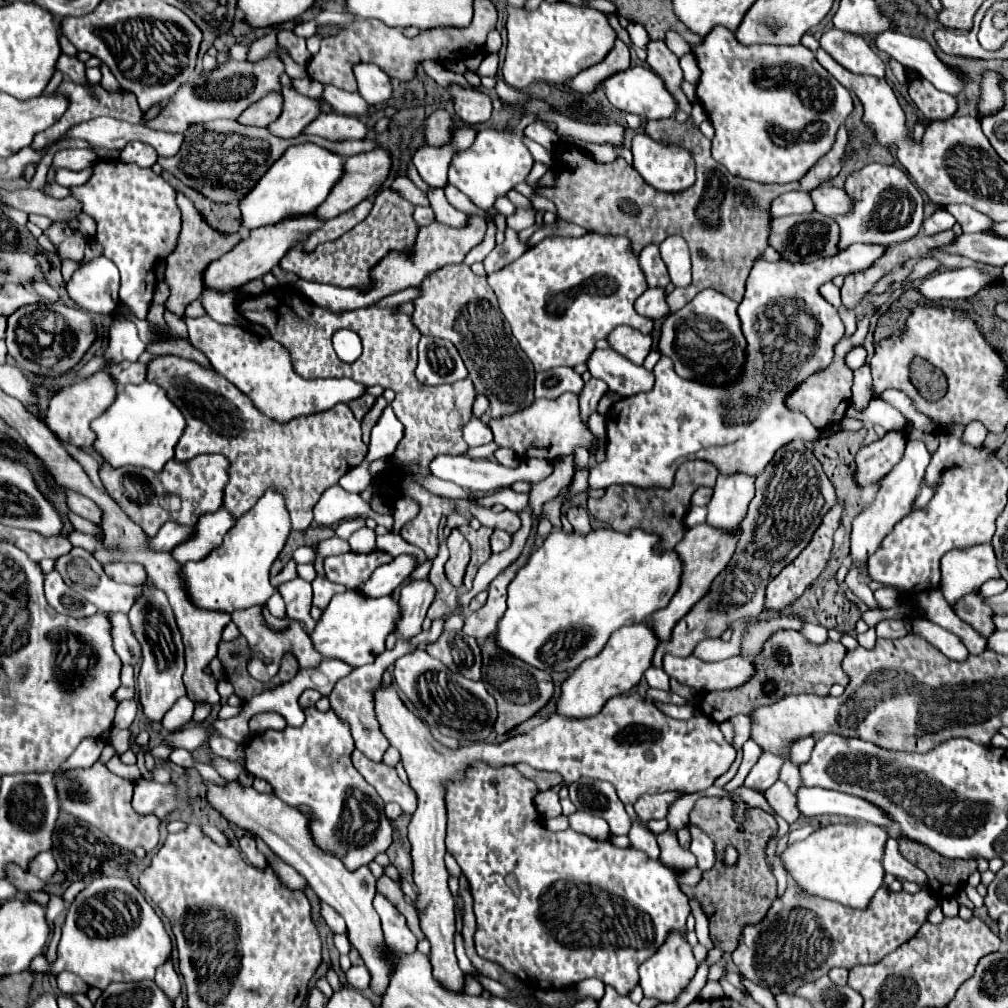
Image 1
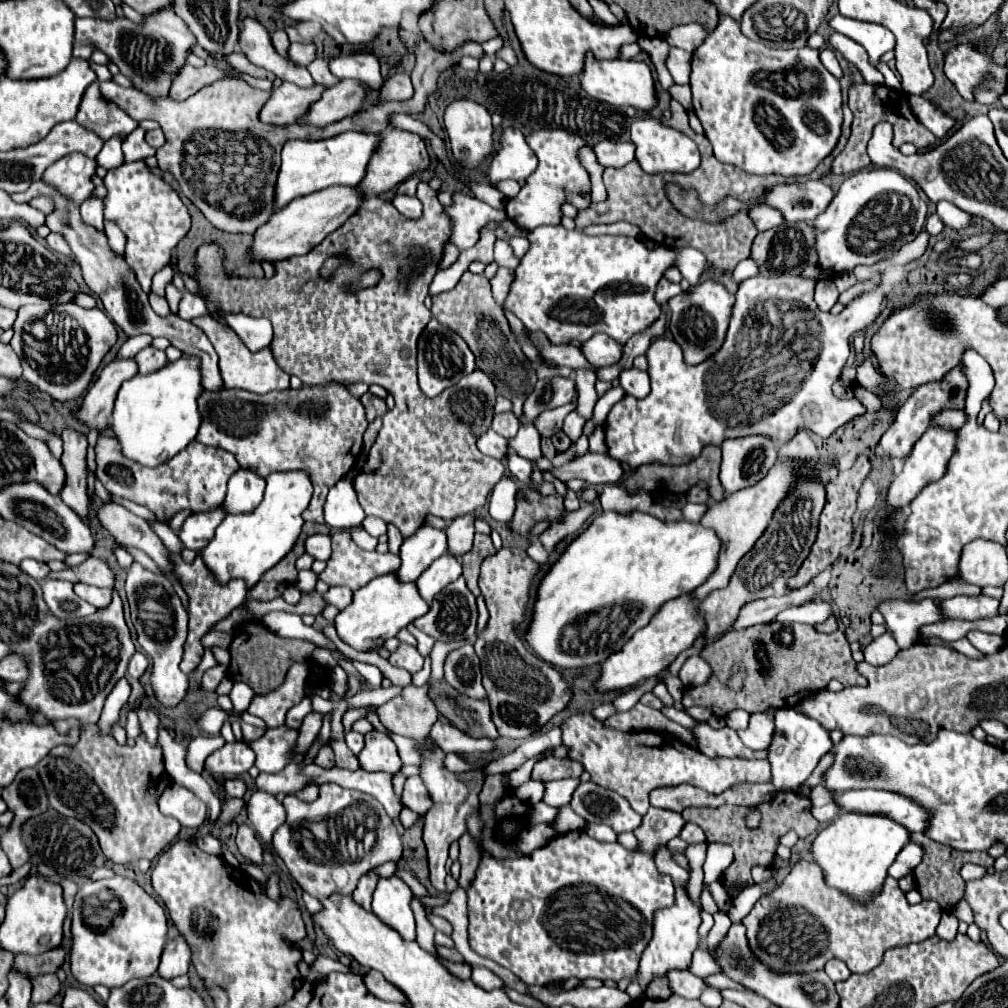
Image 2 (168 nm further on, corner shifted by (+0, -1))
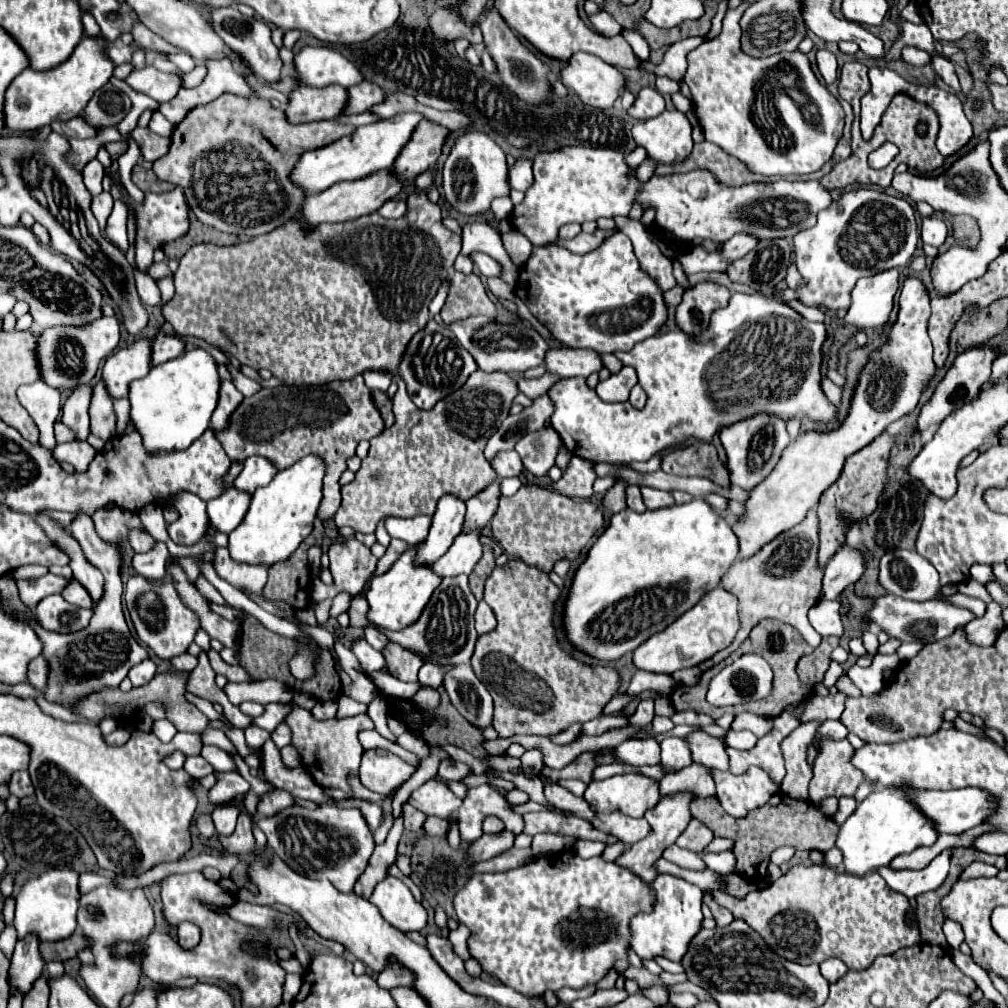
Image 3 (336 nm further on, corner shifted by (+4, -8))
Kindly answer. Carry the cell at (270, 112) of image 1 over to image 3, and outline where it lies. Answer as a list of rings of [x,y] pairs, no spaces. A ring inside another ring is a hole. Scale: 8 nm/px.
[[[299,85],[289,93],[289,103],[285,107],[285,115],[295,125],[319,121],[319,119],[333,119],[345,107],[347,93],[341,85],[329,87],[309,87]]]

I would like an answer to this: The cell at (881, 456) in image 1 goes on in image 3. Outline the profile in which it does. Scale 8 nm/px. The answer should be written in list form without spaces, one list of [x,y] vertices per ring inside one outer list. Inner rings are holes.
[[[981,347],[981,349],[969,349],[965,353],[961,353],[953,365],[949,367],[949,371],[945,373],[945,377],[937,383],[931,399],[921,407],[919,415],[917,415],[917,431],[925,431],[931,425],[939,425],[945,417],[949,417],[949,413],[953,413],[955,409],[959,409],[961,405],[965,405],[965,401],[973,401],[973,397],[977,397],[977,393],[981,391],[981,385],[987,383],[989,373],[991,373],[991,363],[999,353],[993,351],[991,347]]]

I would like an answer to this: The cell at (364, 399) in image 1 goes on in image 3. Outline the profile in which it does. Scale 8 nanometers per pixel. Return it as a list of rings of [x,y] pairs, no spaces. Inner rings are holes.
[[[373,391],[373,403],[377,405],[379,413],[381,413],[381,419],[387,421],[389,419],[389,425],[393,423],[393,413],[391,413],[391,401],[387,397],[387,393],[381,393],[381,391]]]

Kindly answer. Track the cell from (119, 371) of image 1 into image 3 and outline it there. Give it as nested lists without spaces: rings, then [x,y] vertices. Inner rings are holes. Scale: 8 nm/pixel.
[[[157,335],[153,339],[153,353],[151,353],[151,367],[161,365],[173,357],[179,357],[183,353],[185,343],[179,341],[177,337],[167,337],[167,335]]]

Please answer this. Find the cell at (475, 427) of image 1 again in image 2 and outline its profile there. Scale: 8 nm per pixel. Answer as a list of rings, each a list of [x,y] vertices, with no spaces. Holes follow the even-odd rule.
[[[493,430],[485,432],[485,434],[477,440],[477,448],[479,448],[483,454],[487,454],[487,456],[491,456],[491,458],[497,458],[497,460],[507,458],[507,454],[509,454],[509,442],[507,442],[503,436],[499,436],[497,432],[493,432]]]

